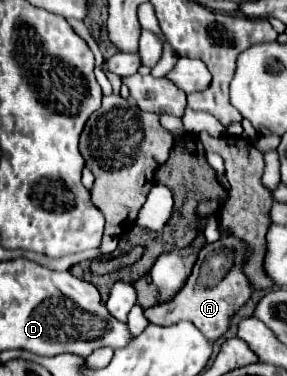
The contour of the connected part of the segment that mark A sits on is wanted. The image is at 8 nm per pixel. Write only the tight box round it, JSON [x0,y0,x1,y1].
[145,264,251,342]

